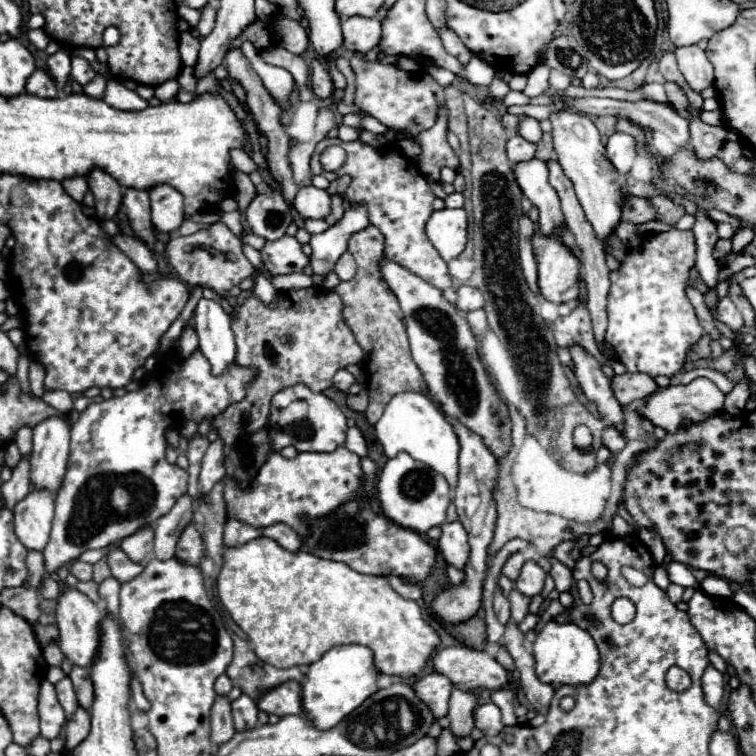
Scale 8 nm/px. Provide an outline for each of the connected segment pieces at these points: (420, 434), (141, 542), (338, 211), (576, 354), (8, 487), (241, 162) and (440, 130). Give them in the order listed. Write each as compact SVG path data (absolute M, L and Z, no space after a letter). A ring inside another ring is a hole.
M405 391L397 393L385 407L383 417L375 423L377 439L383 445L383 451L387 457L397 455L399 451L407 451L413 459L433 467L433 471L441 473L451 487L457 485L457 455L459 455L459 443L453 427L445 421L445 417L433 407L431 399L427 399L423 393Z
M141 529L137 535L129 535L129 539L123 539L119 543L119 549L133 561L133 563L143 563L145 557L153 551L153 531Z
M333 195L333 197L331 197L331 213L325 217L325 221L331 223L331 225L337 223L337 221L341 219L343 211L345 211L345 209L343 209L343 199L341 199L339 195Z
M573 347L573 351L569 353L575 361L575 375L587 399L597 405L601 417L609 419L611 425L619 433L623 433L623 425L625 425L623 405L617 401L609 379L601 371L601 365L587 351L581 351L581 347Z
M21 457L19 465L13 471L13 479L1 485L1 495L5 499L7 509L13 511L15 503L19 503L21 499L25 499L29 495L29 461L25 457Z
M231 149L229 155L231 155L233 165L235 165L239 171L243 171L243 173L251 173L251 171L257 169L257 165L253 163L253 159L251 159L243 149Z
M447 107L437 109L437 121L431 129L421 131L419 135L413 135L413 139L421 145L421 155L417 157L419 171L433 177L435 181L439 179L439 169L441 167L451 167L453 171L459 171L459 159L453 153L453 149L447 143Z

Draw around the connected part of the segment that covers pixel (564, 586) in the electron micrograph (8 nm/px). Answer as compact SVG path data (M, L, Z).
M553 561L551 577L555 579L555 589L557 589L559 593L569 591L571 585L573 585L573 575L571 575L571 571L569 571L565 565L561 565L559 561Z

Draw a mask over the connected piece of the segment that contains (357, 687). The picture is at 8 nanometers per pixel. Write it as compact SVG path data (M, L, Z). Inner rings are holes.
M339 645L327 651L317 663L309 665L305 681L301 683L303 709L315 723L315 727L331 729L351 711L355 711L365 699L379 691L379 671L373 663L373 651L363 645Z

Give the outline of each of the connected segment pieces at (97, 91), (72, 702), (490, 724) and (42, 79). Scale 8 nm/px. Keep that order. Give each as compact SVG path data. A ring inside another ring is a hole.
M97 73L95 79L93 79L91 83L87 83L83 89L85 89L85 93L87 93L89 97L101 99L101 95L103 95L103 91L105 91L105 83L107 83L107 77L101 75L101 73Z
M63 677L63 679L55 685L55 689L57 689L57 695L59 695L59 703L61 703L61 707L65 709L67 717L71 719L73 713L75 713L75 709L77 709L77 697L75 697L71 679L69 679L69 677Z
M493 703L479 705L475 711L475 727L481 729L487 737L499 735L503 731L501 711L497 711L497 707L493 707Z
M37 69L29 81L27 81L27 93L29 95L35 95L35 97L47 97L47 99L53 99L57 97L57 87L55 87L55 81L41 69Z

